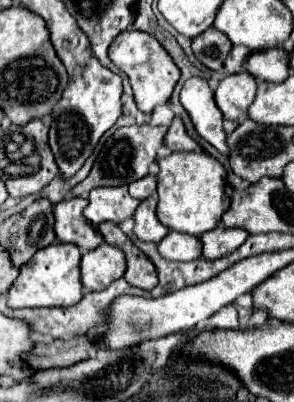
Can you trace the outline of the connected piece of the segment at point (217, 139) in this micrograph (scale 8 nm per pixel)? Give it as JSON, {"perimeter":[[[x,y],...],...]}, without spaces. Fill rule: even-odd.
{"perimeter":[[[192,76],[184,82],[182,92],[180,92],[180,102],[184,110],[188,112],[190,120],[198,128],[198,134],[210,142],[216,150],[222,154],[228,154],[226,146],[226,134],[222,130],[222,112],[216,106],[214,92],[208,86],[208,82],[200,76]]]}

